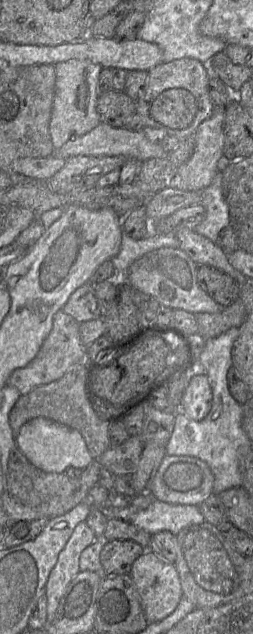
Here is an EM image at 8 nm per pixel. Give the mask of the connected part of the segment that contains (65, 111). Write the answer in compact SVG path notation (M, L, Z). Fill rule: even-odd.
M73 59L55 64L55 95L49 125L54 149L60 148L75 137L88 133L101 122L96 106L100 95L97 84L102 68L89 60Z

